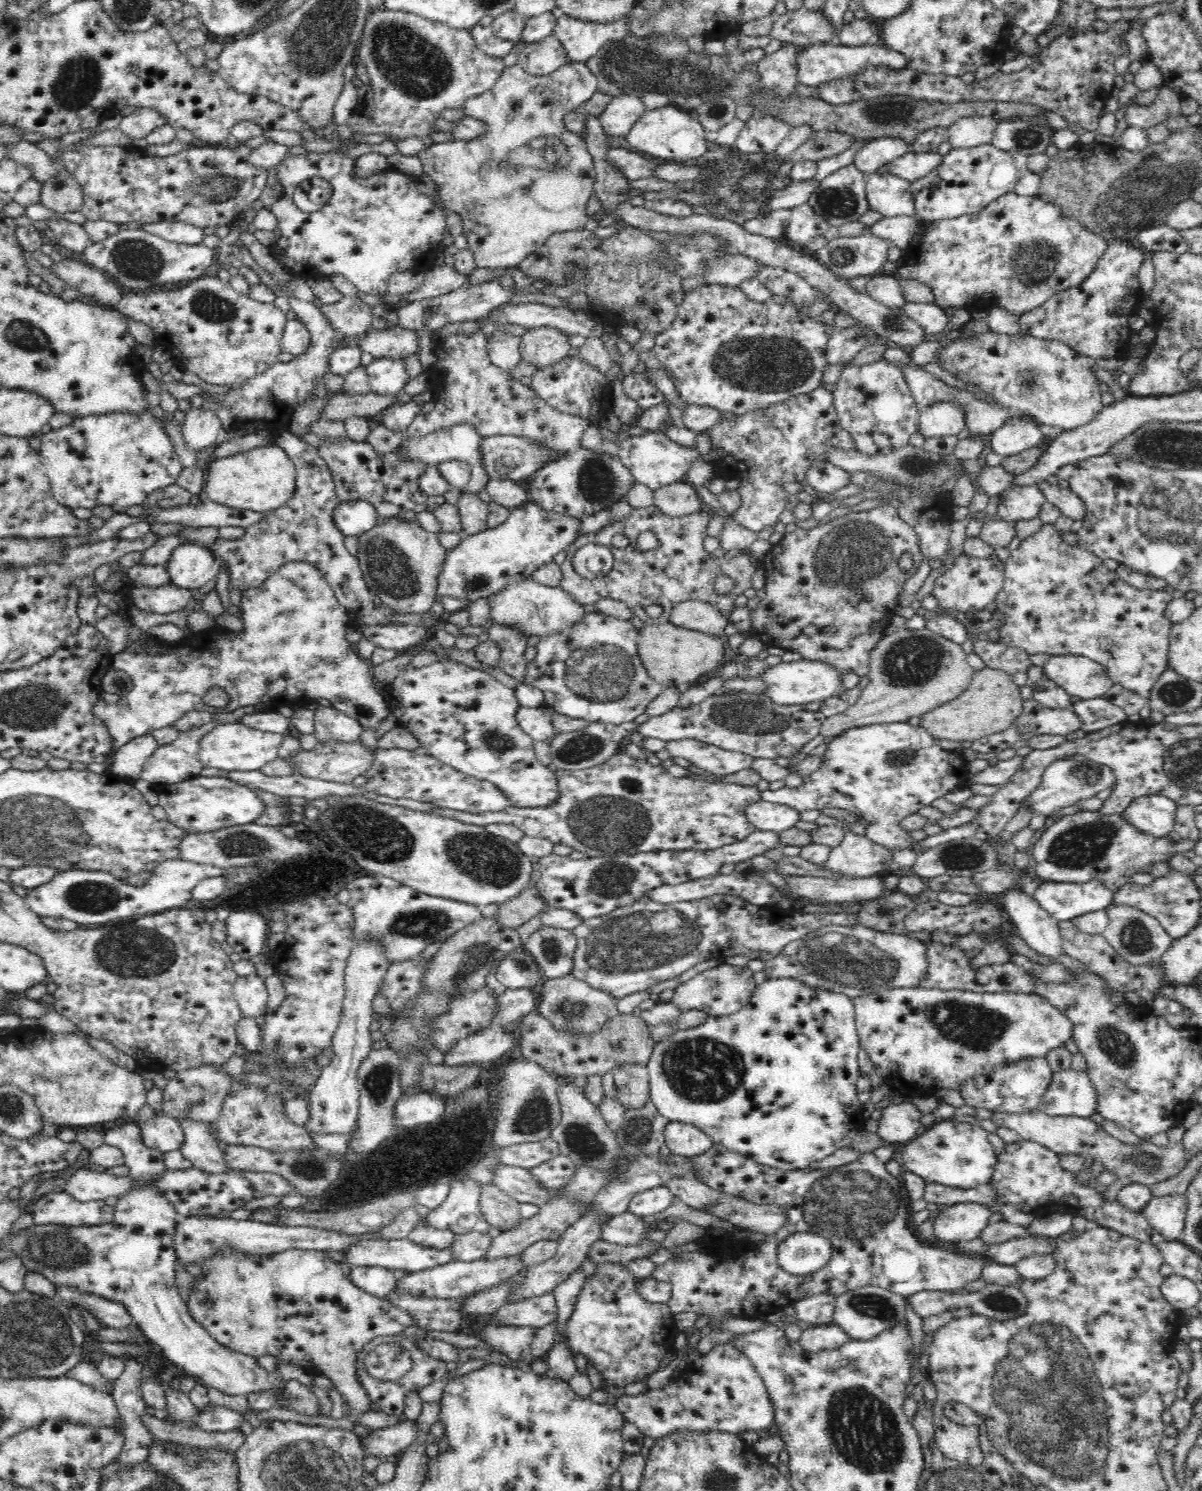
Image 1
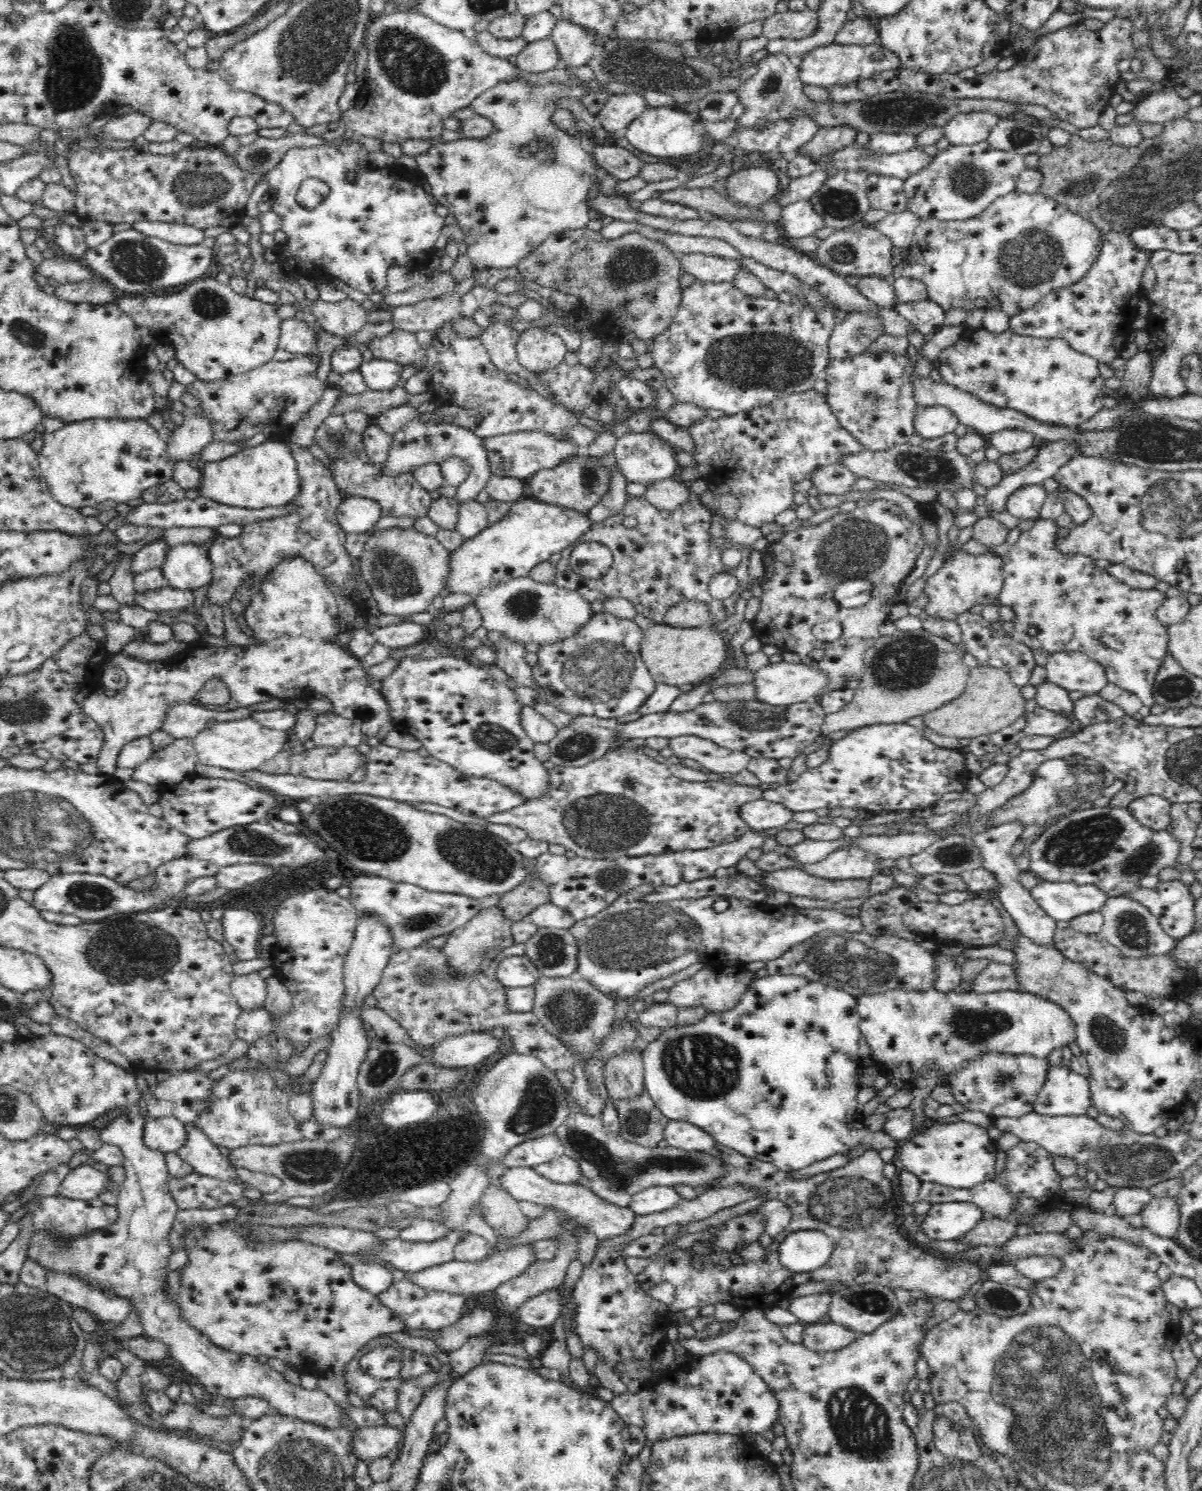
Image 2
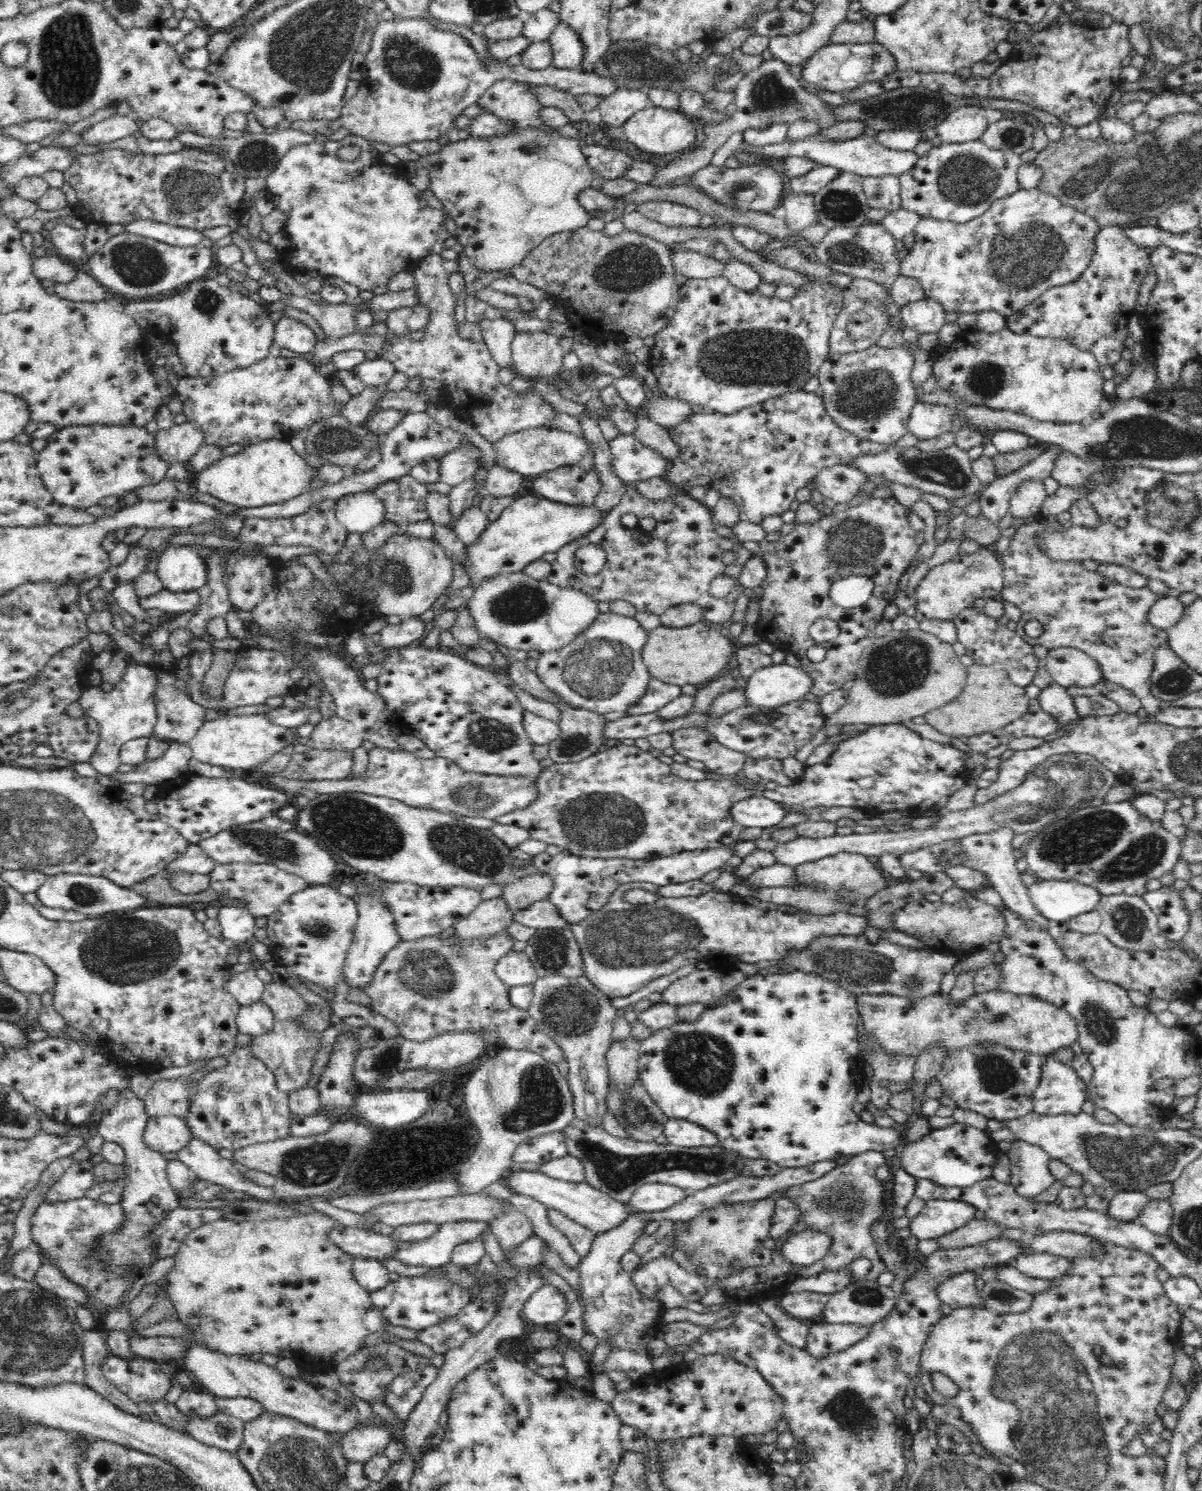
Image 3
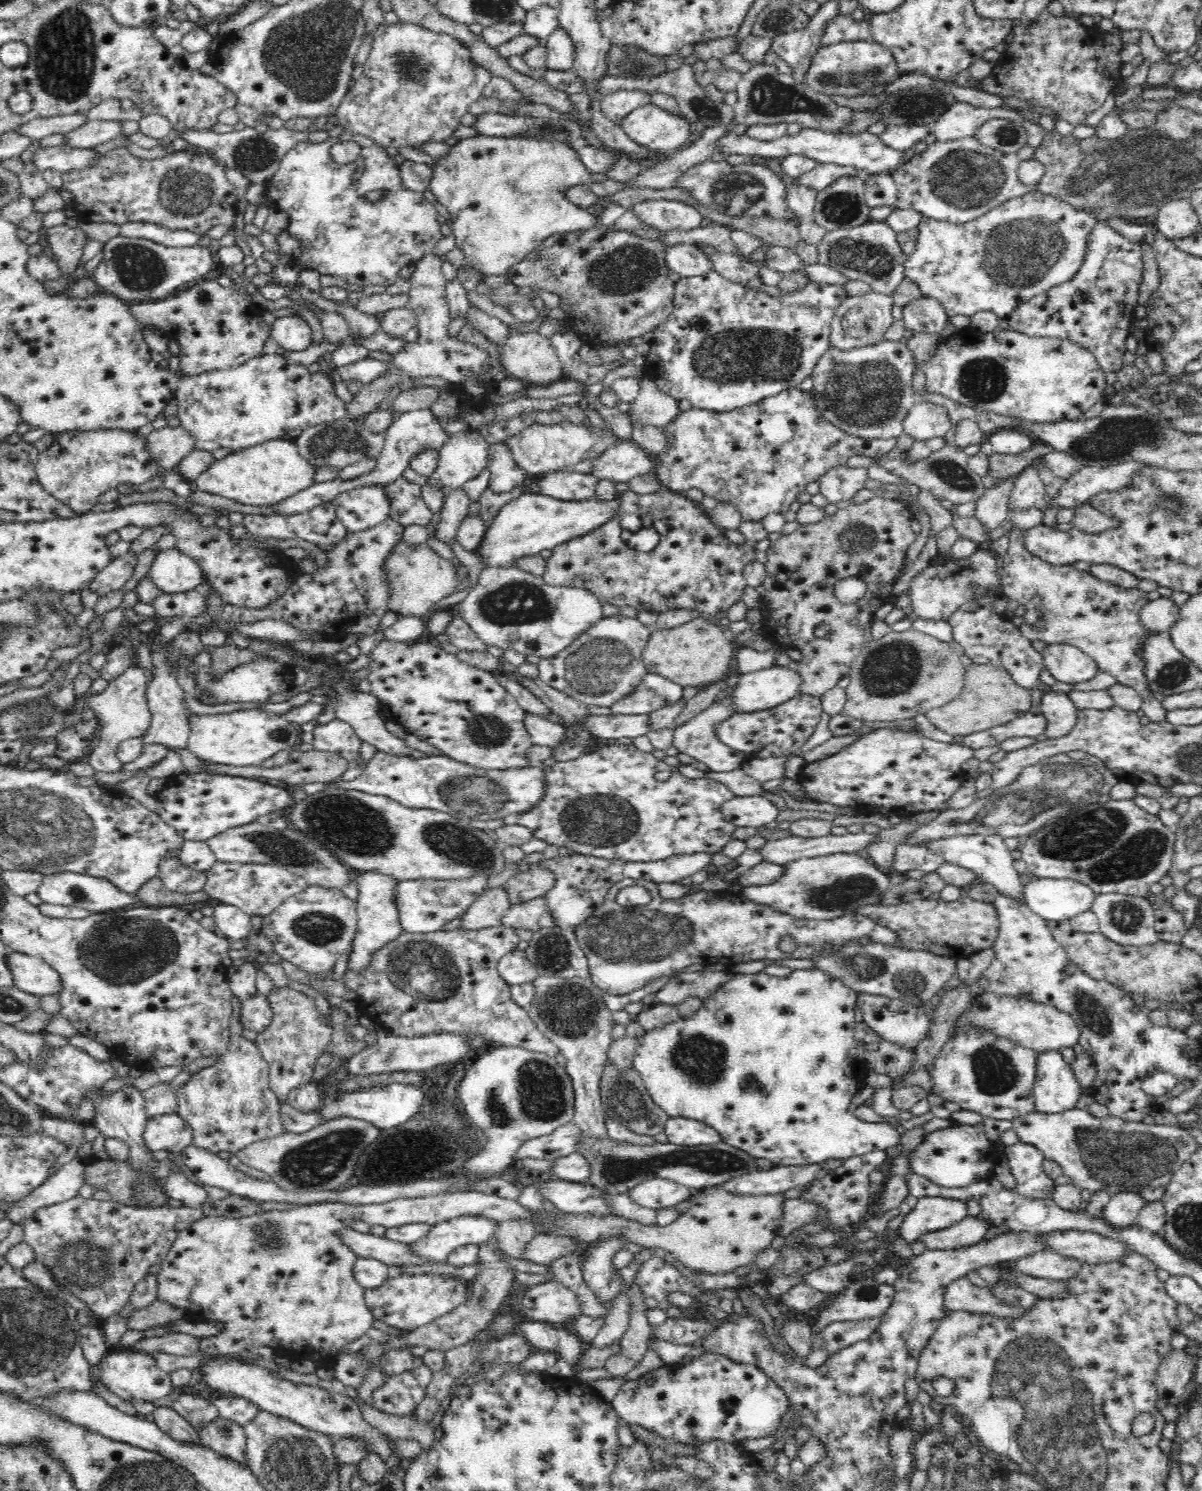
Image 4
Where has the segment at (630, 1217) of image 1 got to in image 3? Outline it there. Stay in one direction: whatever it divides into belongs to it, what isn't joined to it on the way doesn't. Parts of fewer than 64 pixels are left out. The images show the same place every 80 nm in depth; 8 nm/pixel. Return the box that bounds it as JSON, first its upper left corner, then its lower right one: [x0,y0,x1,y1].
[505,1168,629,1234]

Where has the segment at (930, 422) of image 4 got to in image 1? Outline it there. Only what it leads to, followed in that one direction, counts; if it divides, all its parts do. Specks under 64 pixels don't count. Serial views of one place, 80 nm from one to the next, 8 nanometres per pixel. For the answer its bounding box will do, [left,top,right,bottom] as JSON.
[918,402,965,439]

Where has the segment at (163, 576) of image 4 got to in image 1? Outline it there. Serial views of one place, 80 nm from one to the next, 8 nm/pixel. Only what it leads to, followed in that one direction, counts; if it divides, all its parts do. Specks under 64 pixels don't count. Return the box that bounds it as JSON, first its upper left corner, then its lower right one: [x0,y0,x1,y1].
[166,544,221,591]

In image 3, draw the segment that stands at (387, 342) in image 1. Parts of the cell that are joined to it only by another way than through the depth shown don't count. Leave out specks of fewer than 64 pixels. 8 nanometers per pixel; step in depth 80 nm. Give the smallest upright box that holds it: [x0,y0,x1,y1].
[378,253,562,446]

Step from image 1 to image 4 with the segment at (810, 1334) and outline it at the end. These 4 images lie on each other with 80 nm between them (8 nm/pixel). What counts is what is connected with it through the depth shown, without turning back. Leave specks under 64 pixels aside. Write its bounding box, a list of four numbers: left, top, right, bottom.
[804,1315,884,1370]

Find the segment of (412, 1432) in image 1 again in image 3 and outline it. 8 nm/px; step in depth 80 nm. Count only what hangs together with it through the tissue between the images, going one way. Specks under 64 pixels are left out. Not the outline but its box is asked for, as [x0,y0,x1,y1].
[339,1424,392,1465]

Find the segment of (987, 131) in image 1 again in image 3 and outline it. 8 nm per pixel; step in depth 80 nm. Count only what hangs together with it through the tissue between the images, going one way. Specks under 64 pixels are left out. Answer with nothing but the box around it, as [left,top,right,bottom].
[932,105,1011,143]

